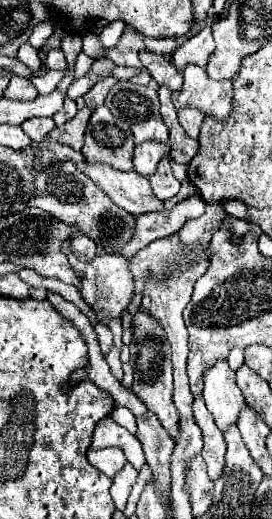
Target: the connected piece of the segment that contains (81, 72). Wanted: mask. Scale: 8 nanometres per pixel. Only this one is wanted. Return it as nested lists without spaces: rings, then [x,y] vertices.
[[[81,52],[81,54],[77,56],[77,62],[75,62],[75,76],[77,76],[77,78],[85,76],[85,74],[89,72],[91,64],[93,64],[93,58],[89,58],[89,56],[85,56],[85,52]]]

